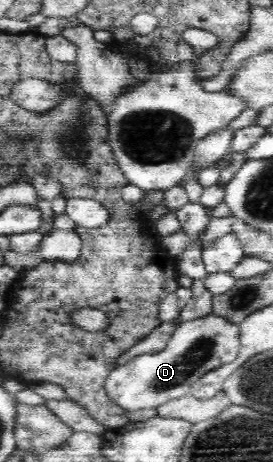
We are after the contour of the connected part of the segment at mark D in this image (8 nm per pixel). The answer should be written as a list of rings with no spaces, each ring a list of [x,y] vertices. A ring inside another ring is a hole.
[[[213,313],[199,320],[183,322],[176,327],[175,332],[167,341],[165,348],[157,352],[150,352],[136,356],[122,365],[117,365],[107,376],[105,391],[117,406],[127,410],[141,410],[143,408],[157,408],[165,402],[181,399],[190,395],[193,384],[204,374],[224,364],[233,362],[240,350],[240,324],[230,323],[229,320],[217,317]]]

